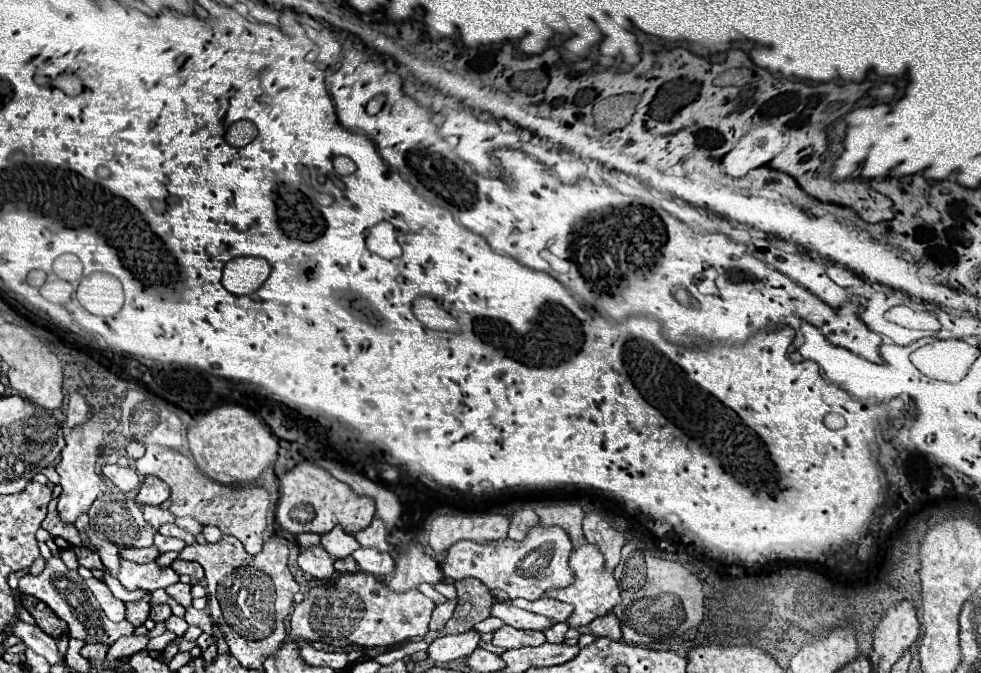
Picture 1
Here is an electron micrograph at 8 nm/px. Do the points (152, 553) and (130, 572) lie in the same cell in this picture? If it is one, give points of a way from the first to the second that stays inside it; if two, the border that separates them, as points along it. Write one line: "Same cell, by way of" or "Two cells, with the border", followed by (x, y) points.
Two cells, with the border (120, 558), (125, 558), (129, 561), (134, 561), (135, 563), (140, 564), (152, 563), (153, 561), (156, 561)

